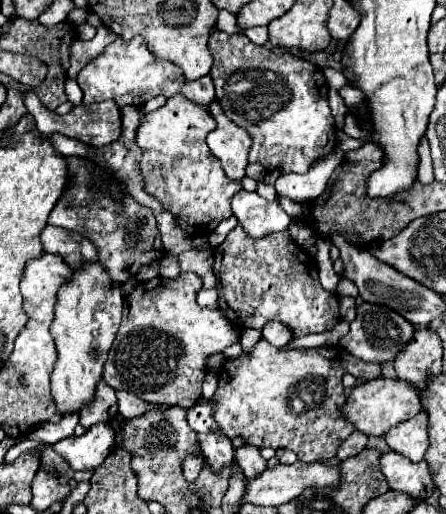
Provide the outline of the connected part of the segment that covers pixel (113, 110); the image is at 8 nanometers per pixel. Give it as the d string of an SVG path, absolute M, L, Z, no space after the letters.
M31 91L25 95L25 107L27 111L35 117L35 123L37 123L37 129L41 131L41 135L51 135L51 133L61 133L65 137L75 137L75 139L81 139L83 143L91 143L95 147L103 147L103 145L109 145L113 141L119 139L121 135L121 113L119 113L119 107L117 103L113 101L101 101L101 103L93 103L89 107L85 105L77 105L75 109L71 109L67 115L57 115L55 111L49 111L41 105L39 97Z

